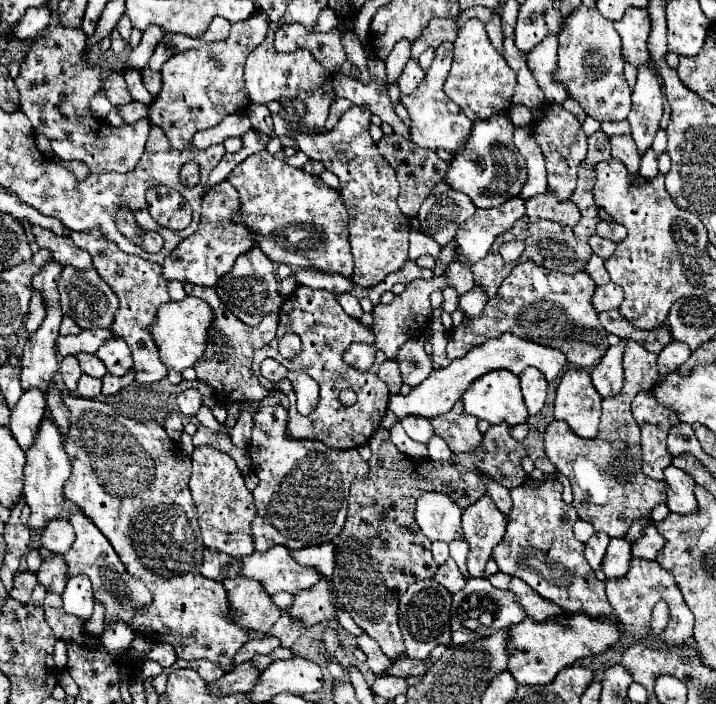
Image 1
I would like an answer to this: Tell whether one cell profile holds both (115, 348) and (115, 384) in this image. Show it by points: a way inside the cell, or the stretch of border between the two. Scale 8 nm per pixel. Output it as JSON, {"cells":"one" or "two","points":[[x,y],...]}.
{"cells":"two","points":[[107,373],[122,377],[123,375],[127,374],[127,371],[130,371],[133,368]]}

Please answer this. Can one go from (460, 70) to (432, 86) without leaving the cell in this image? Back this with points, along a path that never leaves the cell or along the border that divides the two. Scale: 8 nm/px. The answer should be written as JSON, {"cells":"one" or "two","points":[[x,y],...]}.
{"cells":"two","points":[[454,42],[453,65],[451,65],[451,71],[449,71],[447,81],[443,85],[443,91],[474,122]]}

